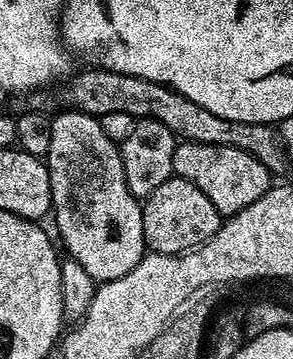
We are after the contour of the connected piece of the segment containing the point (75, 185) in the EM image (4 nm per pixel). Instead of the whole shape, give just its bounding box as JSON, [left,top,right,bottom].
[47,109,147,284]

